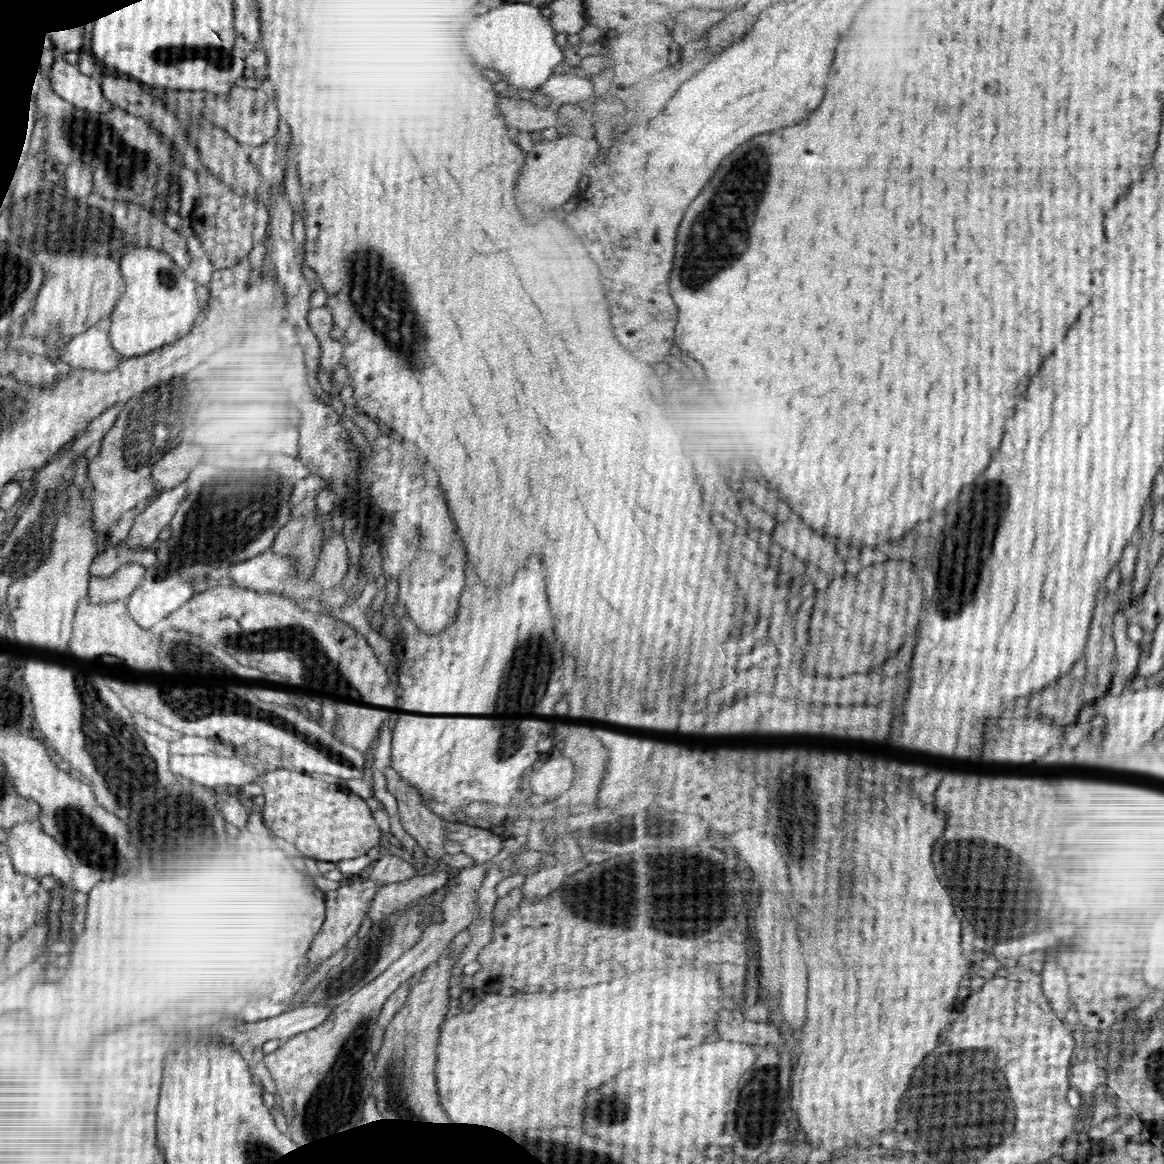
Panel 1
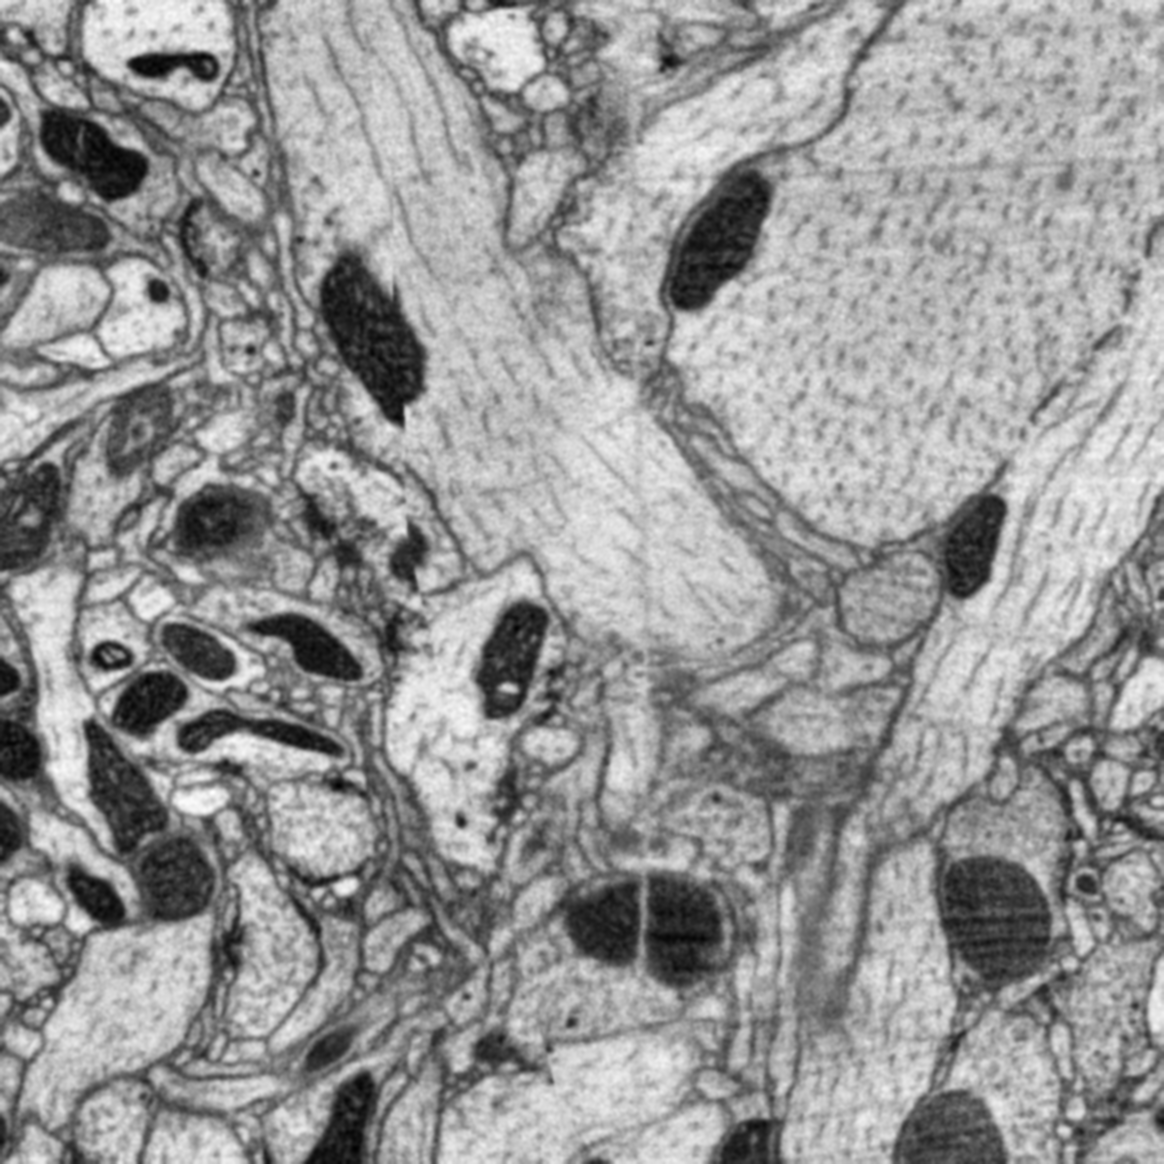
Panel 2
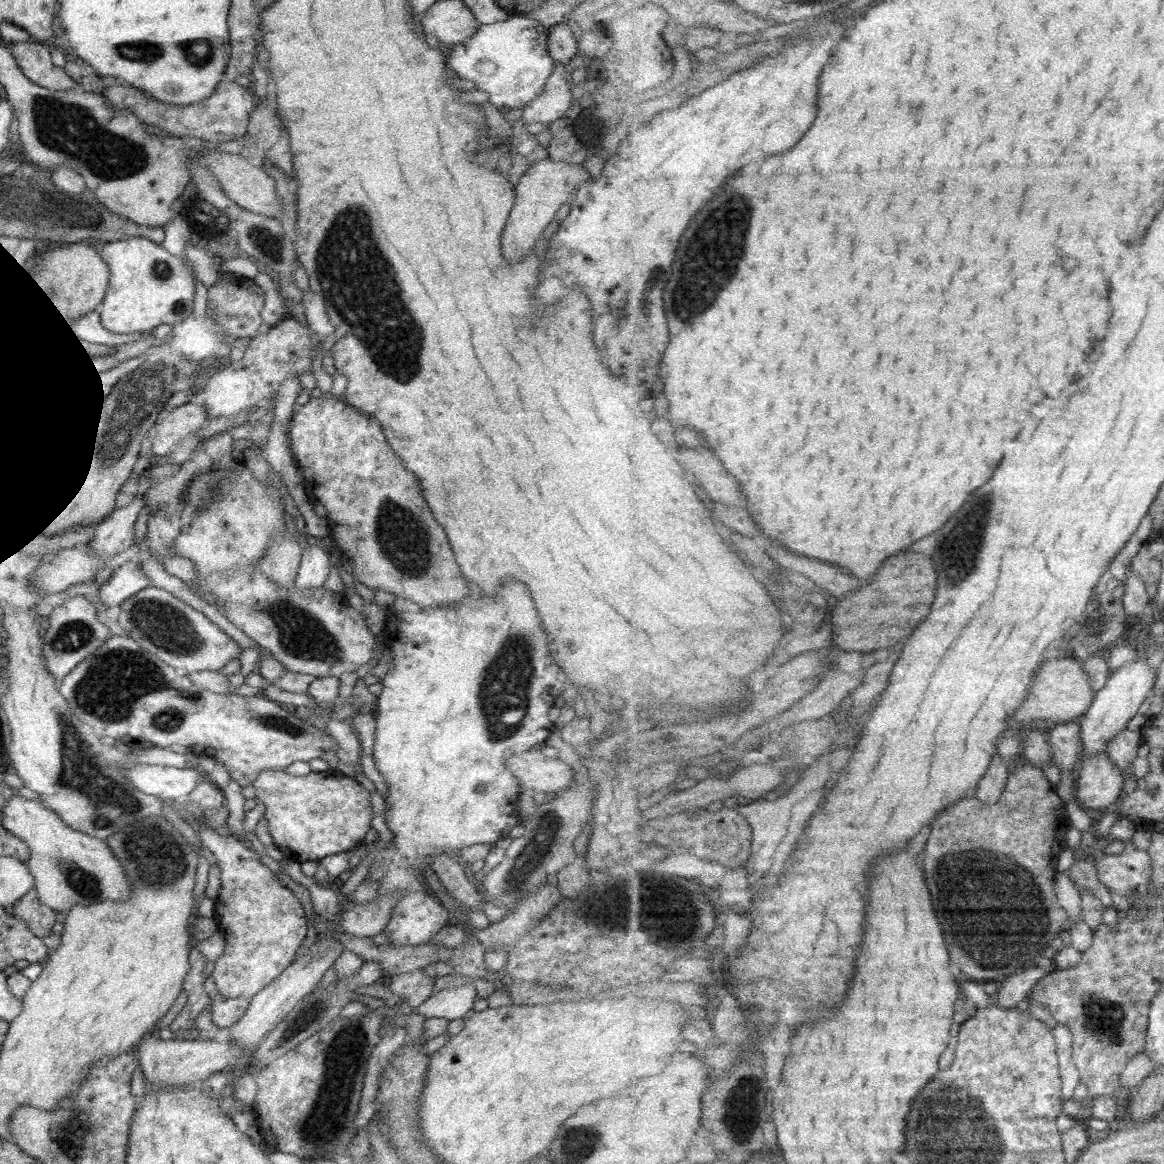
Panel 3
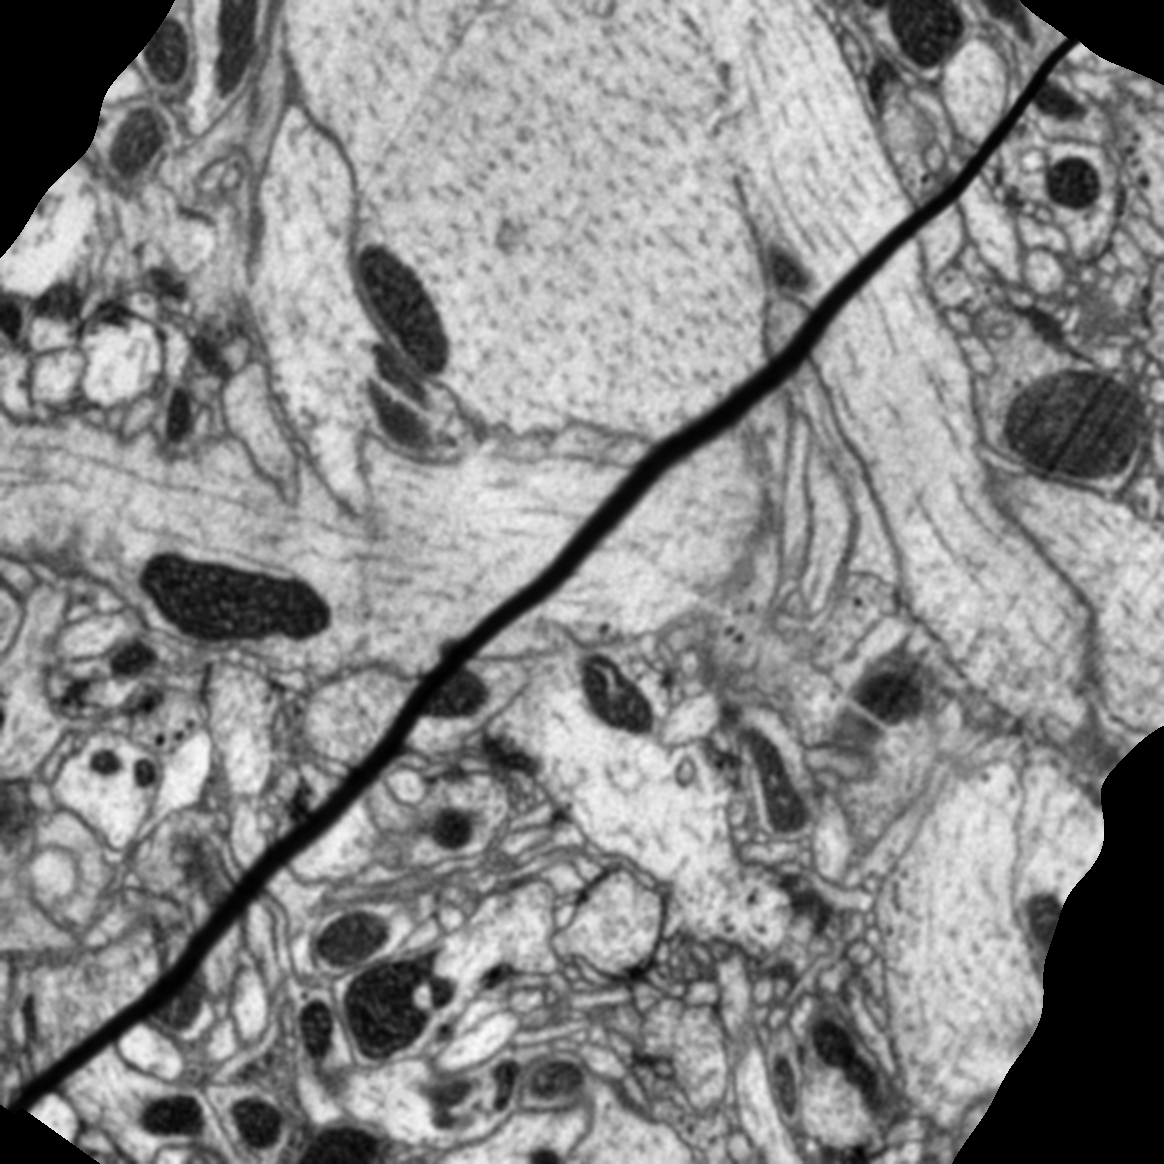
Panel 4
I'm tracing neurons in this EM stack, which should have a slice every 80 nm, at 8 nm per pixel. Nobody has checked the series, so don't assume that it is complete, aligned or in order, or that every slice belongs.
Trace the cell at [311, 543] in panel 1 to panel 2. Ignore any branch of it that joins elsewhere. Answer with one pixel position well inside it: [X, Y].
[294, 567]

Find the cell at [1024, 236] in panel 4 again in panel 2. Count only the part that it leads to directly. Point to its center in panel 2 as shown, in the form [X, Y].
[1125, 747]

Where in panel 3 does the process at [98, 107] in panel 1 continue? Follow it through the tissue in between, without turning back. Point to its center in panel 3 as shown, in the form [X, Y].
[33, 59]

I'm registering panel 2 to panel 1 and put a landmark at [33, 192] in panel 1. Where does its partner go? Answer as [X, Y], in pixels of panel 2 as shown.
[21, 196]

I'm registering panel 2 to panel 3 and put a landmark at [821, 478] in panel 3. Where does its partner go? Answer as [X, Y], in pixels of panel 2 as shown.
[826, 468]

